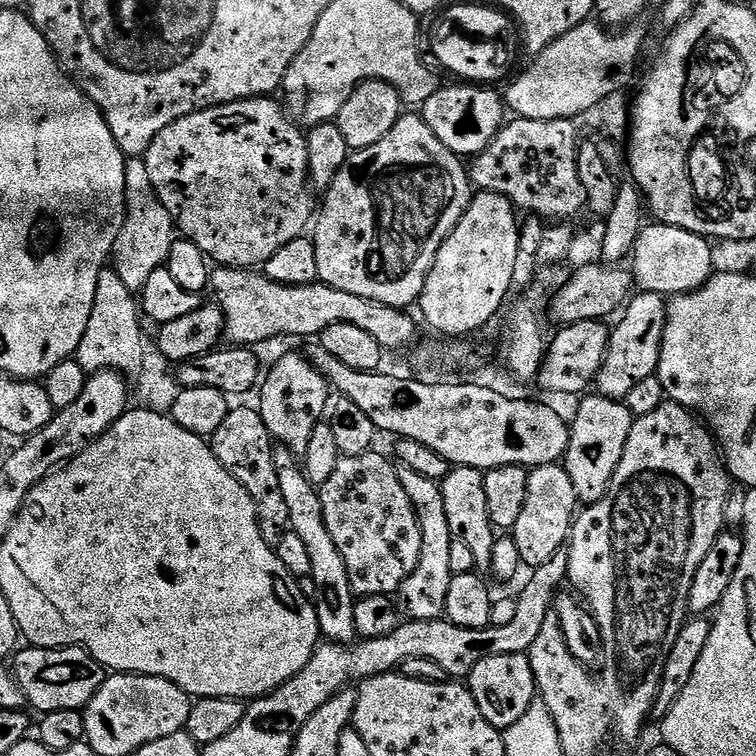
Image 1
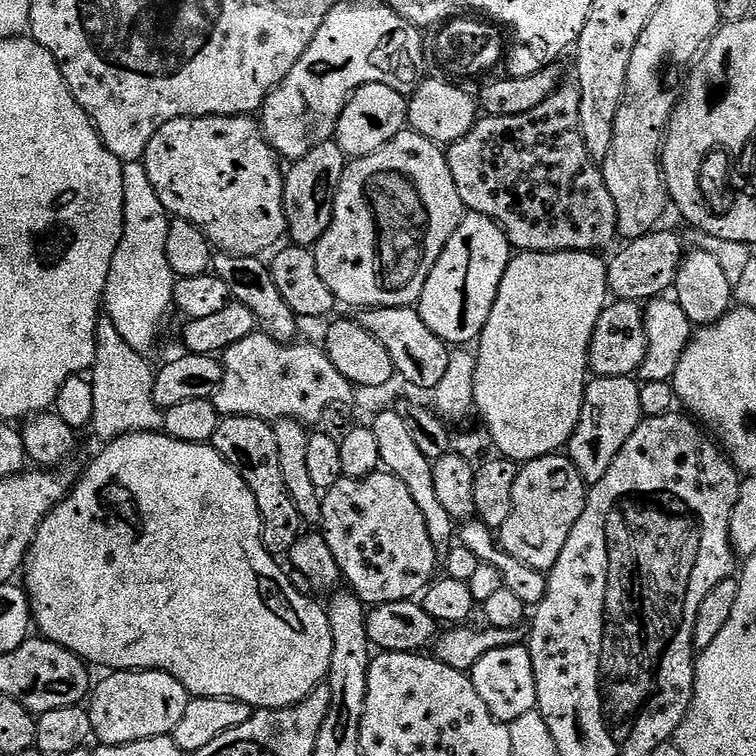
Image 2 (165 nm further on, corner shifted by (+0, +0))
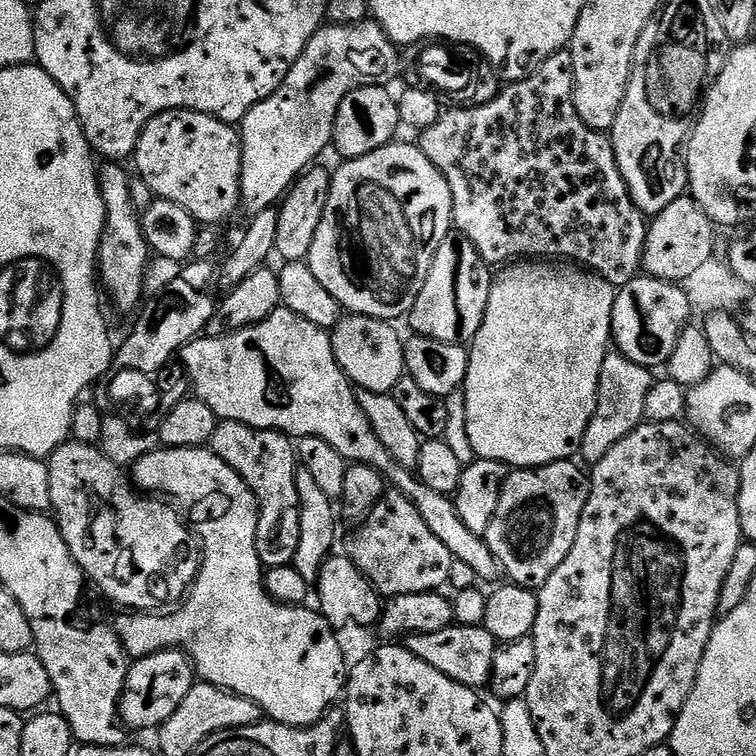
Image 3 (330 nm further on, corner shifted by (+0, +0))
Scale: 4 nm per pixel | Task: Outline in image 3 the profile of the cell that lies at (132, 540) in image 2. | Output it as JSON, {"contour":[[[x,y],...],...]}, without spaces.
{"contour":[[[160,446],[156,451],[146,454],[135,464],[131,465],[131,479],[134,481],[137,489],[143,490],[148,494],[163,494],[173,501],[182,500],[188,504],[200,504],[200,528],[197,527],[197,535],[201,545],[201,561],[199,574],[196,575],[195,582],[189,589],[185,600],[175,609],[166,613],[135,613],[122,614],[114,622],[116,633],[119,634],[123,642],[124,651],[133,659],[140,659],[149,656],[152,653],[171,651],[180,649],[187,653],[193,662],[195,675],[206,684],[218,686],[226,689],[228,692],[234,692],[239,696],[246,696],[249,700],[255,702],[260,707],[261,713],[269,721],[277,724],[288,724],[291,728],[308,728],[314,722],[318,722],[324,716],[329,708],[333,707],[343,697],[346,691],[346,664],[344,668],[344,652],[340,649],[340,640],[337,633],[328,625],[326,618],[321,616],[315,607],[309,606],[285,606],[277,603],[264,586],[264,567],[257,554],[257,518],[259,508],[253,492],[246,486],[246,482],[240,477],[234,469],[226,466],[222,458],[218,458],[211,447],[201,446],[199,448],[165,448]]]}

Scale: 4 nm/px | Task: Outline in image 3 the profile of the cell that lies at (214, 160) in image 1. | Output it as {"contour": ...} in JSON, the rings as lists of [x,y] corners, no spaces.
{"contour":[[[176,108],[172,112],[163,112],[148,123],[146,127],[140,132],[138,138],[138,146],[134,153],[134,161],[136,160],[136,168],[139,179],[146,182],[146,186],[150,186],[153,197],[169,200],[178,206],[182,206],[187,212],[194,217],[201,225],[212,226],[208,224],[220,224],[223,220],[228,220],[236,212],[236,207],[241,207],[242,193],[240,190],[240,171],[242,170],[242,150],[240,149],[240,134],[233,125],[224,124],[218,118],[207,116],[201,112],[191,112],[188,108]]]}

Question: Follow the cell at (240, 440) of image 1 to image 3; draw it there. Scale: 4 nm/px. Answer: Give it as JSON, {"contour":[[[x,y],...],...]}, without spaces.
{"contour":[[[220,420],[210,447],[226,466],[230,466],[253,492],[259,508],[257,518],[257,554],[265,569],[287,568],[298,551],[298,461],[293,441],[271,428],[251,428],[233,420]]]}

